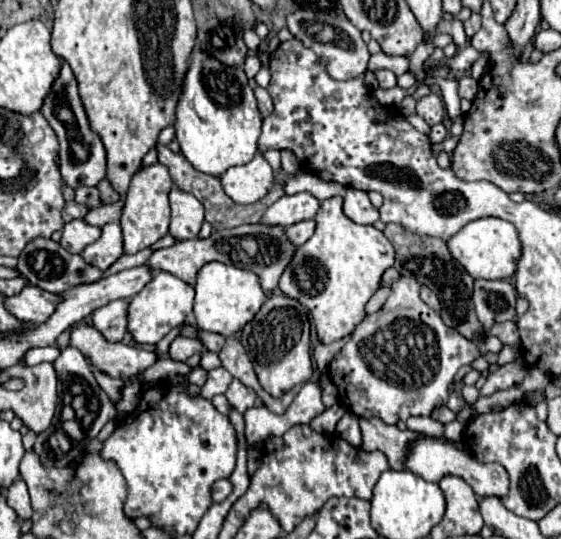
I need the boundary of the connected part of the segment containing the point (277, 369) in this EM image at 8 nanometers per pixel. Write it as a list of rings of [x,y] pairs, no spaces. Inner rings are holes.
[[[270,296],[258,314],[244,326],[242,346],[246,348],[260,384],[270,396],[278,398],[296,384],[304,384],[312,376],[310,360],[310,320],[306,308],[290,296]]]

